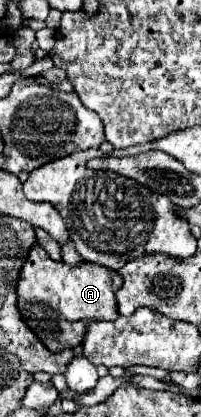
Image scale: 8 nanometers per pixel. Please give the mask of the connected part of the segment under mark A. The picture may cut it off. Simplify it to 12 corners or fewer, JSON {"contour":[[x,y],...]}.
{"contour":[[40,244],[16,284],[28,328],[52,352],[116,320],[122,276],[68,266]]}

